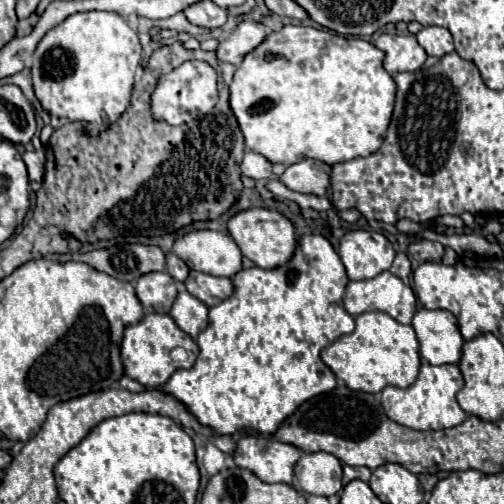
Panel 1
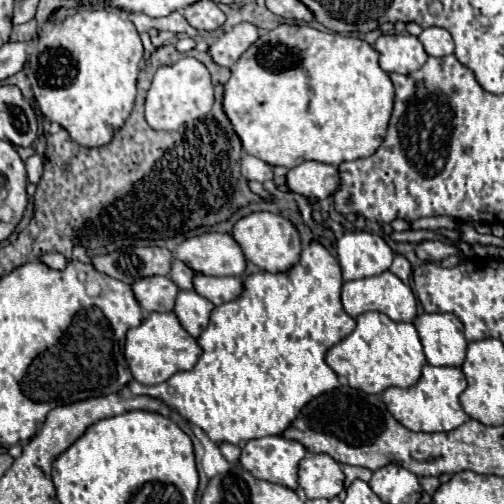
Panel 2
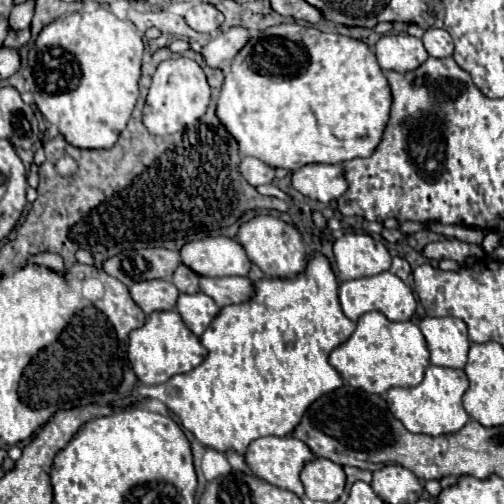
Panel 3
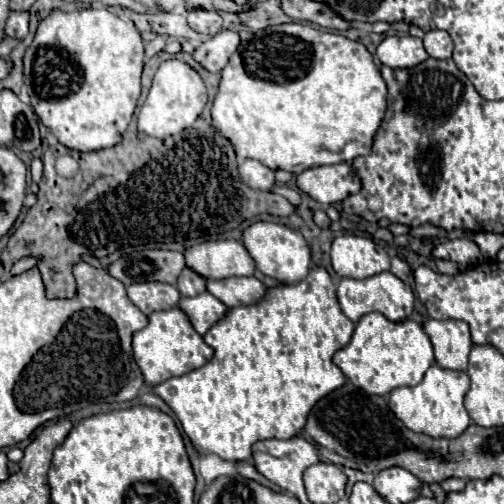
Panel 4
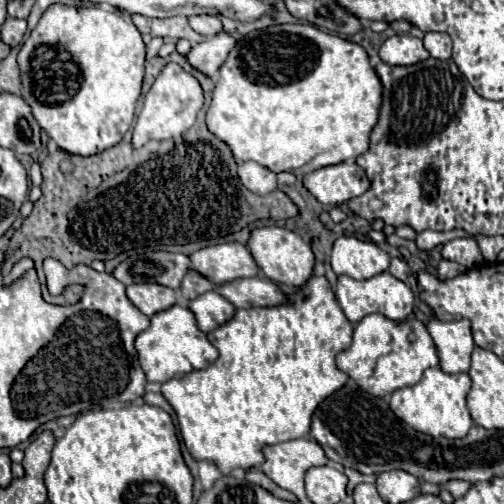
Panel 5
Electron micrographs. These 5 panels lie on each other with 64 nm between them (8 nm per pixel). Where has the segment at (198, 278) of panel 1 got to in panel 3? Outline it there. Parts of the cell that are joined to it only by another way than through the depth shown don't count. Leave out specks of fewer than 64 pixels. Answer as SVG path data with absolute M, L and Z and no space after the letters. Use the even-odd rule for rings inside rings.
M200 278L200 290L216 300L218 306L248 302L254 294L254 282L250 278Z

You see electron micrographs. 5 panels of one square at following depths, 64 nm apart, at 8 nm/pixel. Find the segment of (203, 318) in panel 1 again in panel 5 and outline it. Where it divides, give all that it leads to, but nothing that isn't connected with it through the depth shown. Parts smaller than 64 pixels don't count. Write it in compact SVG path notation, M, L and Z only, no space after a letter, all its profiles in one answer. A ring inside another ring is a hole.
M216 290L206 292L204 296L198 296L196 300L192 300L188 304L188 308L194 312L200 330L204 332L212 332L218 326L226 324L228 320L234 318L236 314L236 306L230 304L222 294L218 294Z

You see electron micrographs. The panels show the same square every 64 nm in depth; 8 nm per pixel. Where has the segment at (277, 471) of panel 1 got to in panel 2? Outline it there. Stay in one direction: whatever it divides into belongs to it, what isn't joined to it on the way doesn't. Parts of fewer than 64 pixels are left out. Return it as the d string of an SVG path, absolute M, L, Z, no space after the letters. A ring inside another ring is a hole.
M266 436L248 440L242 446L240 464L256 478L298 490L298 464L306 448L284 436Z

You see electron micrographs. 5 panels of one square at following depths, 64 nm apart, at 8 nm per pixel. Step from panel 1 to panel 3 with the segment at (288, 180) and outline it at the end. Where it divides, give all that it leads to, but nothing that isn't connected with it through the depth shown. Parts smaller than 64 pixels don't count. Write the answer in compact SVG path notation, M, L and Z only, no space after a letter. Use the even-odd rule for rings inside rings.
M308 164L292 174L292 186L324 204L338 200L348 190L342 164Z

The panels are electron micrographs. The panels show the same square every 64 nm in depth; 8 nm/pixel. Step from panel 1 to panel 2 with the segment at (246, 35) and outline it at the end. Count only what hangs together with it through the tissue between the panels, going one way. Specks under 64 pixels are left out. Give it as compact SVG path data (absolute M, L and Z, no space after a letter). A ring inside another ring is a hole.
M242 22L242 24L236 24L230 32L216 38L210 44L208 52L214 60L214 64L232 68L232 64L236 64L240 54L246 52L250 48L250 44L256 42L256 36L258 36L258 28L248 22Z

